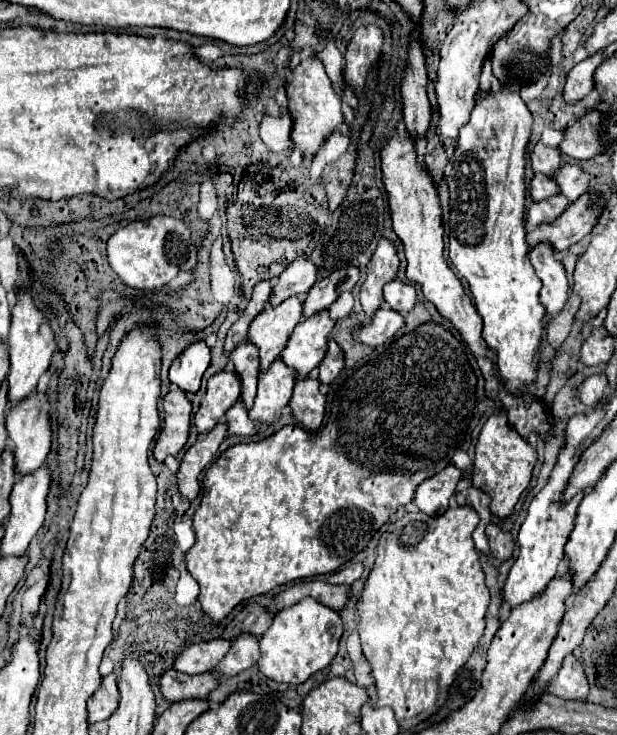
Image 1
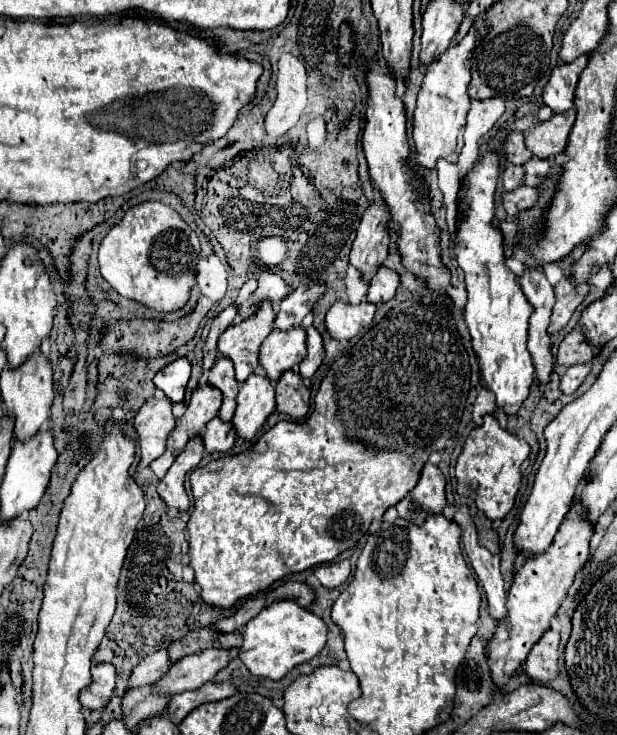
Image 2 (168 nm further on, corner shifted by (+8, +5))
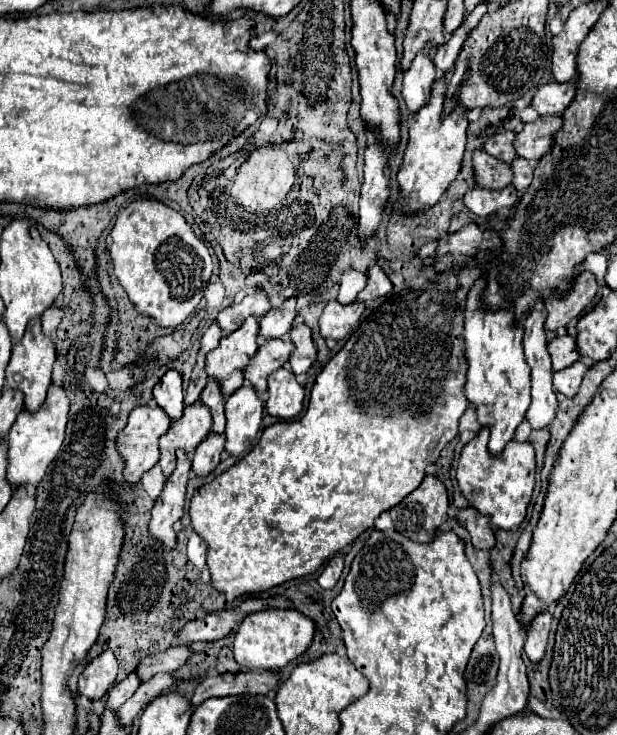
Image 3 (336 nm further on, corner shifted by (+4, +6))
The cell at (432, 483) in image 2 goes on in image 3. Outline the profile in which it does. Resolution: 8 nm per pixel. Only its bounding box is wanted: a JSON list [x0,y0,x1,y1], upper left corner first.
[391,476,447,544]

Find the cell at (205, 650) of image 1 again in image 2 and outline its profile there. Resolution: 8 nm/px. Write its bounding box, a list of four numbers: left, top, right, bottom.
[129,649,173,687]

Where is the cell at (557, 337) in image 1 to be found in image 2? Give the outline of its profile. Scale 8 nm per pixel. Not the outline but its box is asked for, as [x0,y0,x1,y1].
[547,277,583,335]

